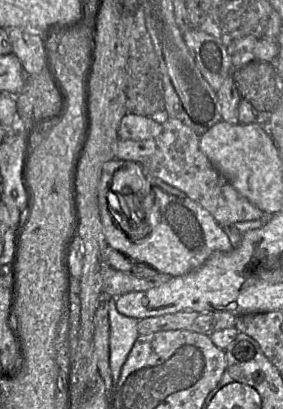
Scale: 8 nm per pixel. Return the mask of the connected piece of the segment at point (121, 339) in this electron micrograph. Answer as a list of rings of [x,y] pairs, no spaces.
[[[110,298],[108,301],[108,313],[110,323],[109,365],[113,383],[116,384],[122,366],[140,334],[137,328],[138,320],[122,315],[117,310],[115,298]]]

